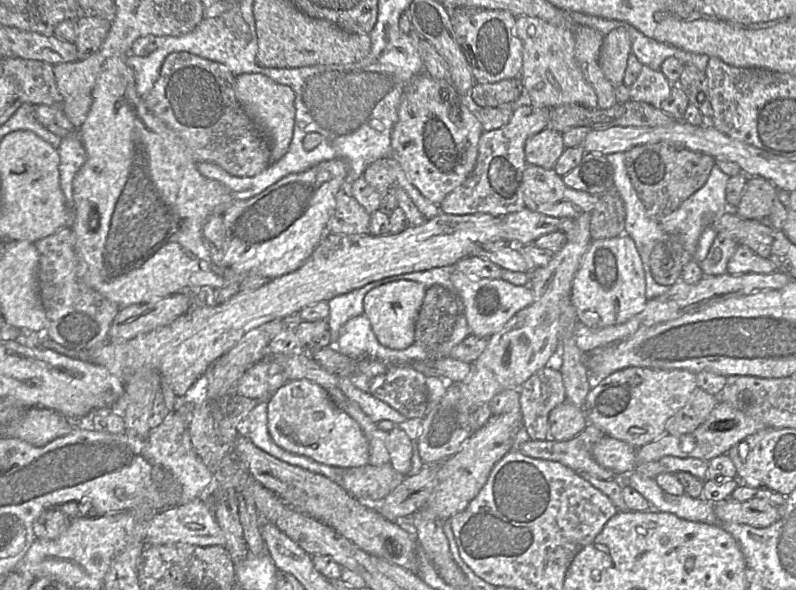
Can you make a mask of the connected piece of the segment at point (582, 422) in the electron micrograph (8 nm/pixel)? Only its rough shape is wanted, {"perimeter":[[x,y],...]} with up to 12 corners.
{"perimeter":[[565,400],[549,414],[549,439],[568,441],[588,425]]}

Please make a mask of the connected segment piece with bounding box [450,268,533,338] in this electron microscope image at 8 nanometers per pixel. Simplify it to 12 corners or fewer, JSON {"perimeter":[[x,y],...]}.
{"perimeter":[[451,268],[471,335],[489,338],[533,302],[529,286]]}

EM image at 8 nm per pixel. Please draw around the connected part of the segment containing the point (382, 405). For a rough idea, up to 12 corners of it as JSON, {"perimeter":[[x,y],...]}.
{"perimeter":[[342,377],[338,387],[375,423],[398,425],[404,415]]}

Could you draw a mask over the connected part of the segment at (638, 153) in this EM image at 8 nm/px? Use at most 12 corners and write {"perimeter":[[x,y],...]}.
{"perimeter":[[665,142],[624,154],[648,215],[659,222],[701,189],[708,154]]}

